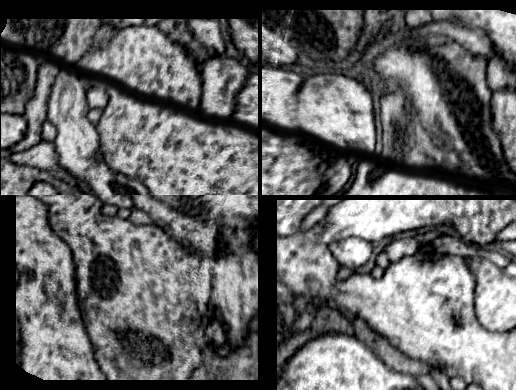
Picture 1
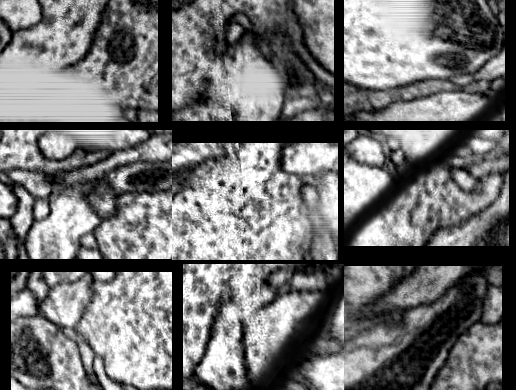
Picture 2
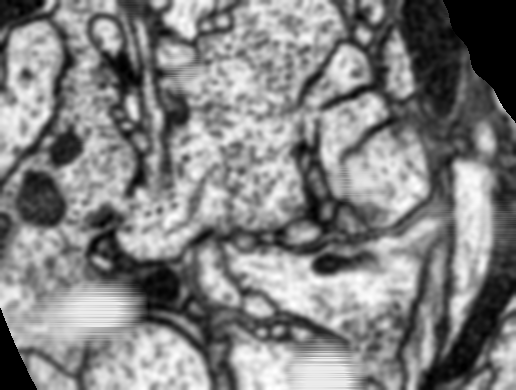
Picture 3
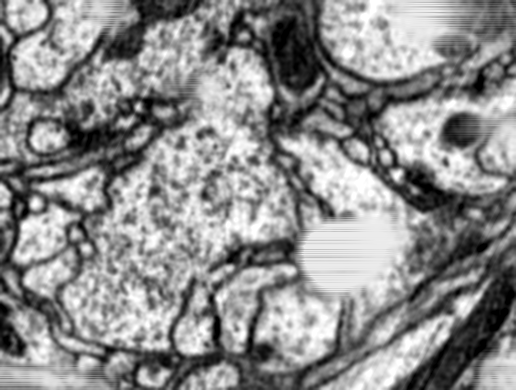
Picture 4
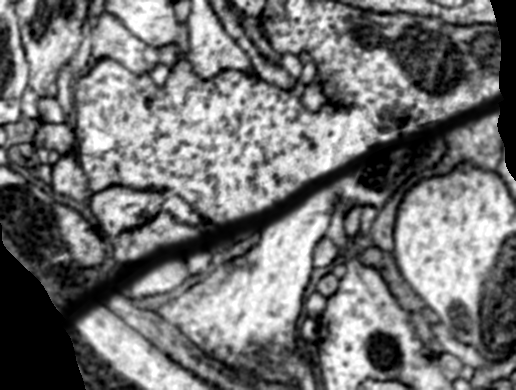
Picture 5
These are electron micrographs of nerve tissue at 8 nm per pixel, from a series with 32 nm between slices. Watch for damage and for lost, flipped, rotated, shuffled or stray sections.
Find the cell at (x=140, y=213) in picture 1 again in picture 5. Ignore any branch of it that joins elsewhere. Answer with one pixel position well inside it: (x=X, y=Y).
(x=312, y=98)

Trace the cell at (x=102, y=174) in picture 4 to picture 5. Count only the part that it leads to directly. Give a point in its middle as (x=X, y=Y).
(x=212, y=52)

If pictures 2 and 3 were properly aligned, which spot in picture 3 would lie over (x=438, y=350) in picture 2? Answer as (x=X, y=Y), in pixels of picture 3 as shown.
(x=499, y=311)

